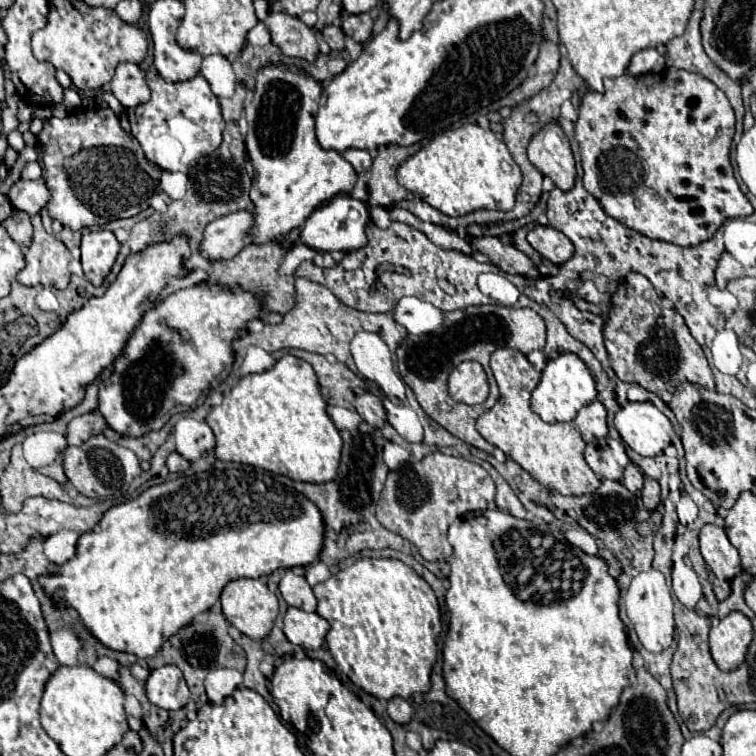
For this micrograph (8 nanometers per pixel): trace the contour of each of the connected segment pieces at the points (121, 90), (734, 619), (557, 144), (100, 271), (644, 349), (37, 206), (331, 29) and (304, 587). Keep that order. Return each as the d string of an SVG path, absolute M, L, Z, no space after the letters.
M119 63L111 81L113 95L125 107L135 107L149 99L149 87L145 83L145 73L139 69L137 63Z
M739 611L729 613L715 627L711 627L709 649L717 667L721 671L737 669L745 661L751 639L753 639L751 621Z
M547 123L531 137L527 157L543 175L551 177L559 189L571 189L575 183L575 159L559 123Z
M107 229L101 231L85 231L81 239L81 263L85 277L99 287L105 277L109 275L117 253L121 249L121 243L115 239L115 235Z
M631 273L621 281L603 335L611 367L621 381L639 383L643 389L657 395L665 391L673 395L681 383L715 389L715 377L701 345L693 339L677 311L661 307L657 291L643 275Z
M19 179L11 191L9 191L9 201L13 205L13 209L17 211L25 211L31 217L37 215L49 201L49 189L45 187L43 179L37 181L29 181L29 179Z
M325 25L321 29L321 35L323 35L323 39L327 41L327 45L333 51L341 51L345 47L345 35L343 35L341 27L337 27L337 25Z
M285 571L283 579L279 581L279 591L283 595L283 599L287 601L287 605L303 609L303 611L315 611L317 607L317 599L307 583L307 579L299 573L293 571Z

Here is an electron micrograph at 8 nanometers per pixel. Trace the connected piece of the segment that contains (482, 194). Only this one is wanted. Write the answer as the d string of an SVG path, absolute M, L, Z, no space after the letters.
M464 123L437 133L397 169L397 181L411 193L421 195L431 207L459 217L475 209L513 209L521 185L521 171L505 143L487 124Z

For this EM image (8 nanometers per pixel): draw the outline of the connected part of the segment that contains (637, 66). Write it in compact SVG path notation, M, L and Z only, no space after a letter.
M643 49L635 53L629 61L631 75L645 75L645 73L661 73L665 69L665 57L657 49Z

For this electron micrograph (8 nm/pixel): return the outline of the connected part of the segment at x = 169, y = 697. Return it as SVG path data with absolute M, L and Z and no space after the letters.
M163 665L151 671L145 683L147 699L161 709L181 709L189 701L189 689L179 667Z

